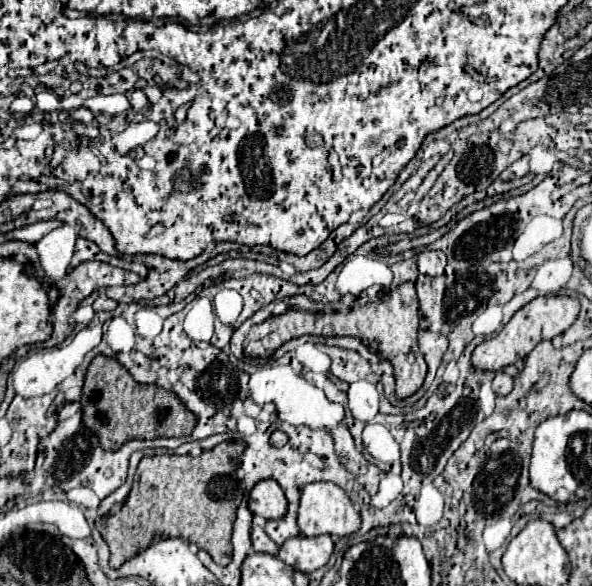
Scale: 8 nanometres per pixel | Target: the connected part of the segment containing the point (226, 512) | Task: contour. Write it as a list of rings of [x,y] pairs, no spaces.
[[[222,442],[212,450],[204,450],[196,458],[194,456],[166,456],[166,454],[142,458],[134,476],[132,492],[126,504],[122,506],[122,510],[96,520],[98,532],[110,546],[110,554],[112,554],[110,566],[120,568],[126,560],[146,550],[152,542],[166,540],[166,538],[190,540],[200,550],[206,550],[214,558],[216,564],[226,566],[232,554],[232,544],[230,544],[232,524],[236,518],[236,508],[242,502],[242,490],[236,478],[236,460],[244,452],[244,448],[246,448],[246,442]]]

